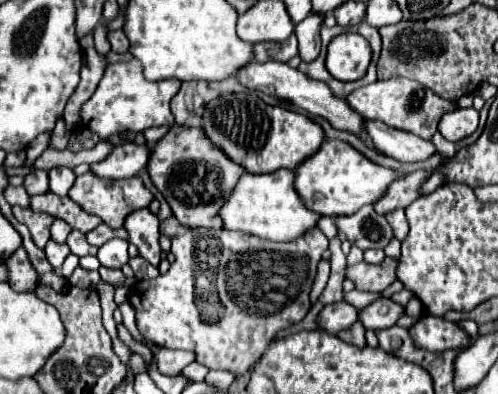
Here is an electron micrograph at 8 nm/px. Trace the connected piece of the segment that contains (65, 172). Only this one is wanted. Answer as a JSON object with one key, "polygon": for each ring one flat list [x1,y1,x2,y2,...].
{"polygon":[[55,167,49,171,49,179,51,179,51,191,59,197,67,197,69,189,75,183,75,173,69,167]]}

